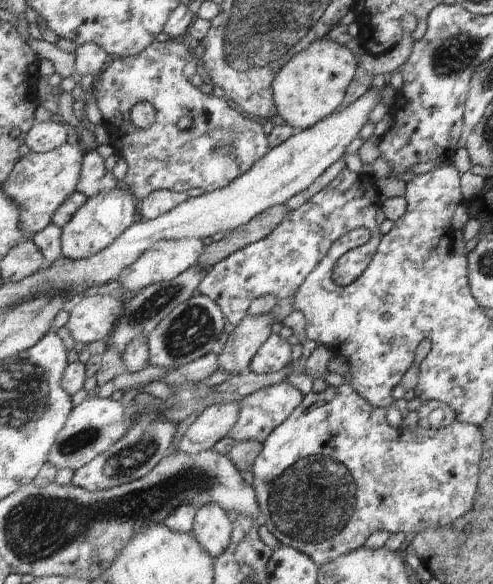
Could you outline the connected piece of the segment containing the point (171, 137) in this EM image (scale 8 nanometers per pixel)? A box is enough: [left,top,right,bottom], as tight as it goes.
[92,38,270,202]

